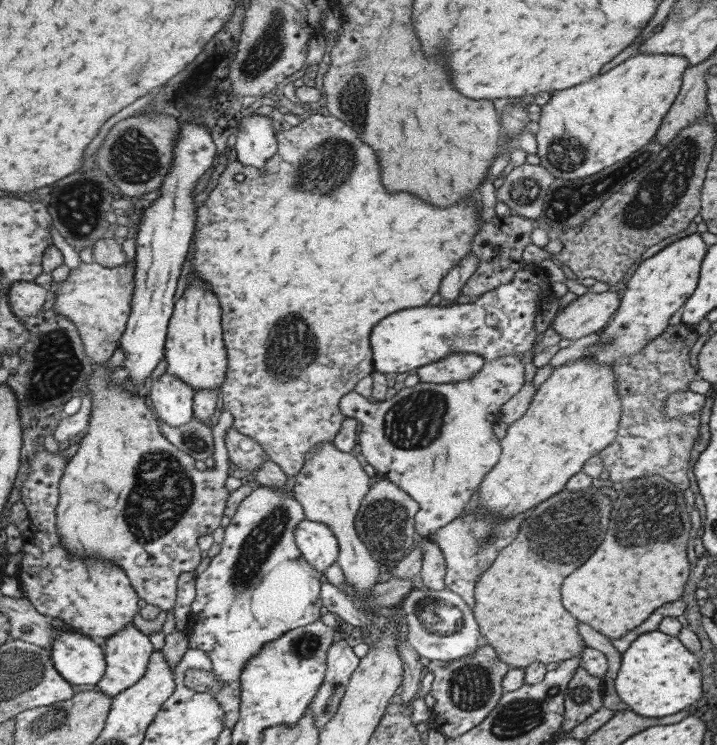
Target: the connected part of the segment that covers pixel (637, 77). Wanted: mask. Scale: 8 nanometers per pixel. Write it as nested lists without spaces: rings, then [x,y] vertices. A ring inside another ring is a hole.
[[[634,52],[632,58],[618,64],[616,68],[598,74],[596,78],[554,92],[540,114],[535,116],[537,124],[537,154],[540,165],[546,168],[555,179],[576,180],[600,173],[602,168],[612,166],[618,160],[628,158],[643,146],[653,141],[660,130],[660,123],[670,112],[677,94],[680,93],[685,70],[689,67],[685,56],[648,54]]]

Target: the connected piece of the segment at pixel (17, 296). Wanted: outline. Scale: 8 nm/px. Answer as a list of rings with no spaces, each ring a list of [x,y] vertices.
[[[20,281],[8,289],[8,304],[12,312],[18,316],[36,316],[49,296],[47,287],[37,283]]]

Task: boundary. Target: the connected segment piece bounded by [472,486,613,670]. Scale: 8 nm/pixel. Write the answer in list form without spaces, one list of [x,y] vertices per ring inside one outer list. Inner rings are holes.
[[[595,486],[574,492],[560,491],[531,509],[520,523],[517,537],[500,551],[498,558],[495,558],[496,562],[485,570],[486,574],[480,576],[476,582],[473,616],[481,636],[486,638],[486,642],[496,651],[496,657],[504,665],[524,670],[534,662],[546,665],[560,663],[584,651],[586,644],[578,633],[580,622],[562,606],[560,586],[564,582],[564,576],[580,568],[594,554],[594,548],[600,546],[610,522],[612,508],[612,502],[606,500],[604,493],[599,492]]]

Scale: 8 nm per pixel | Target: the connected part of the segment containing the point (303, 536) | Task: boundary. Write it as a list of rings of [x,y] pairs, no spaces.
[[[303,520],[295,530],[295,543],[302,556],[316,570],[325,570],[339,557],[339,544],[334,533],[321,522]]]

